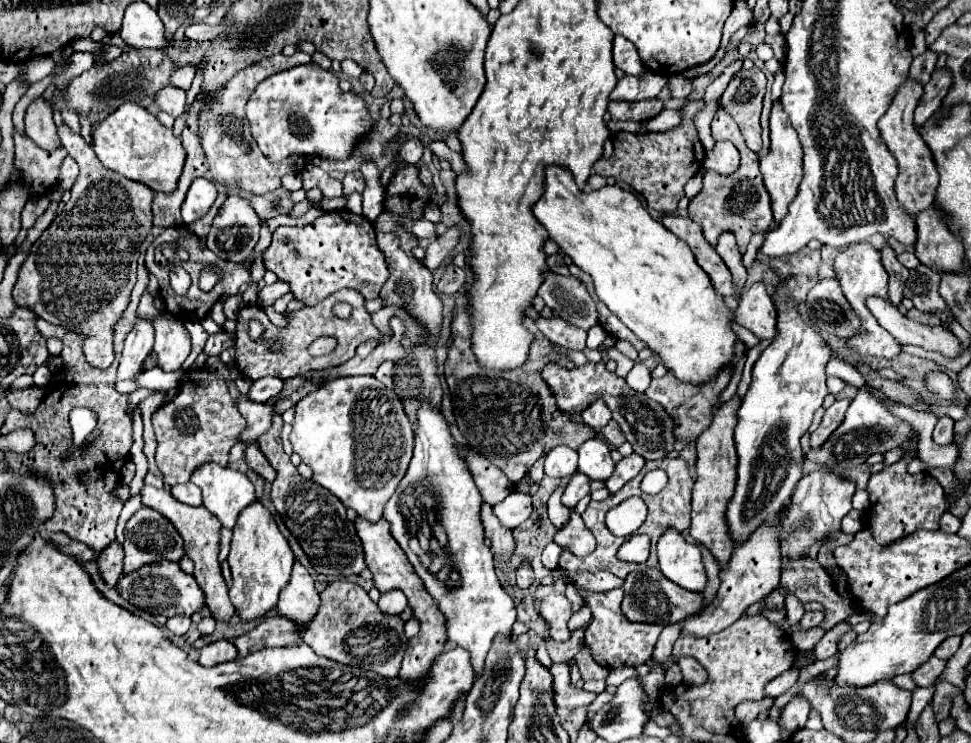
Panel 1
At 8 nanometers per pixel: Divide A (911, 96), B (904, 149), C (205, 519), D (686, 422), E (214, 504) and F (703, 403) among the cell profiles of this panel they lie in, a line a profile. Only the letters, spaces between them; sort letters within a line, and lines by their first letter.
A B
C
D F
E

